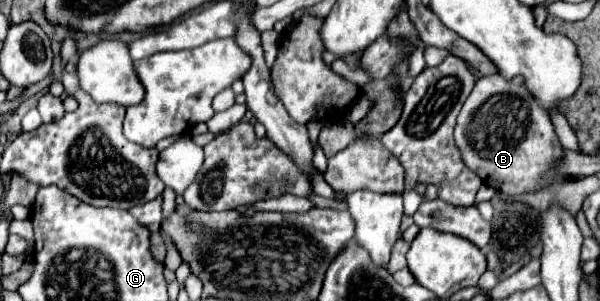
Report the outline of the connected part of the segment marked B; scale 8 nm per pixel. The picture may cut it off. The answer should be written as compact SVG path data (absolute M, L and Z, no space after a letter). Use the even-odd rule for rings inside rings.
M500 74L478 78L472 94L460 110L454 136L464 164L476 172L484 184L504 194L538 190L540 176L554 162L554 156L562 154L562 146L548 112L540 108L520 76L512 80L506 80Z

